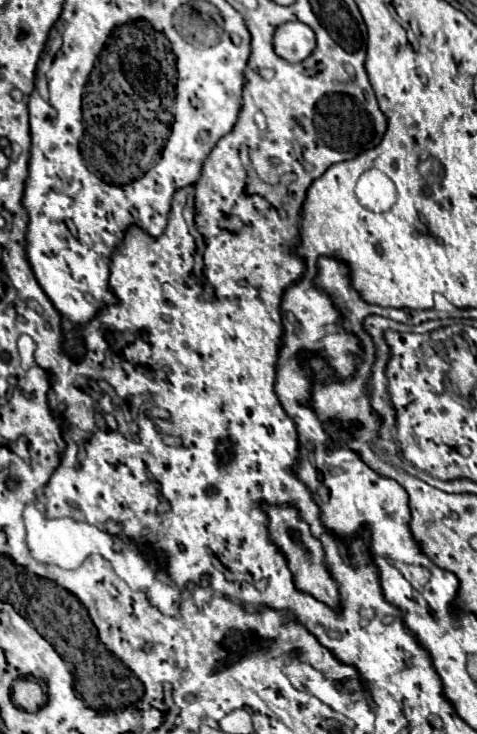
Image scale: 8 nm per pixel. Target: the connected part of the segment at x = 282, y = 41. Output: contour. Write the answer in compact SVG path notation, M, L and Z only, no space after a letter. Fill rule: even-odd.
M300 21L284 23L274 33L274 51L290 63L304 61L308 55L312 55L314 49L316 35L308 25Z

